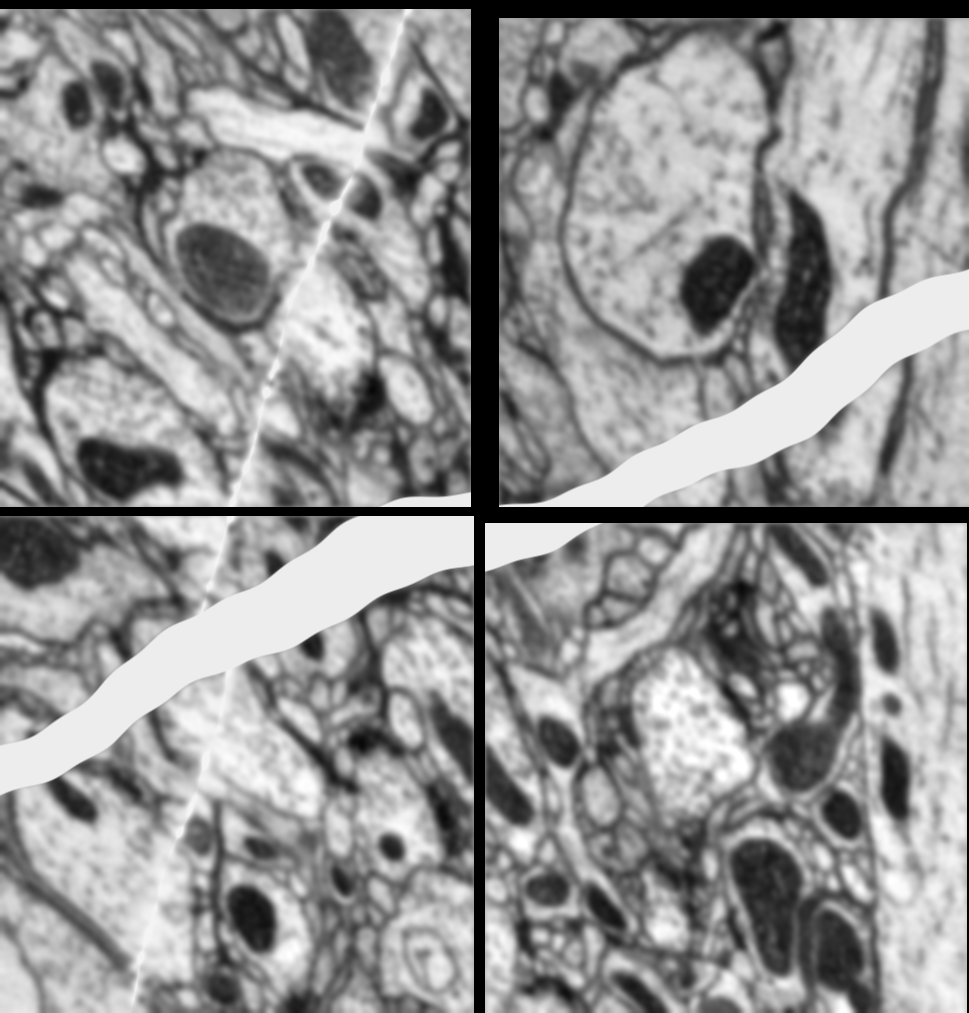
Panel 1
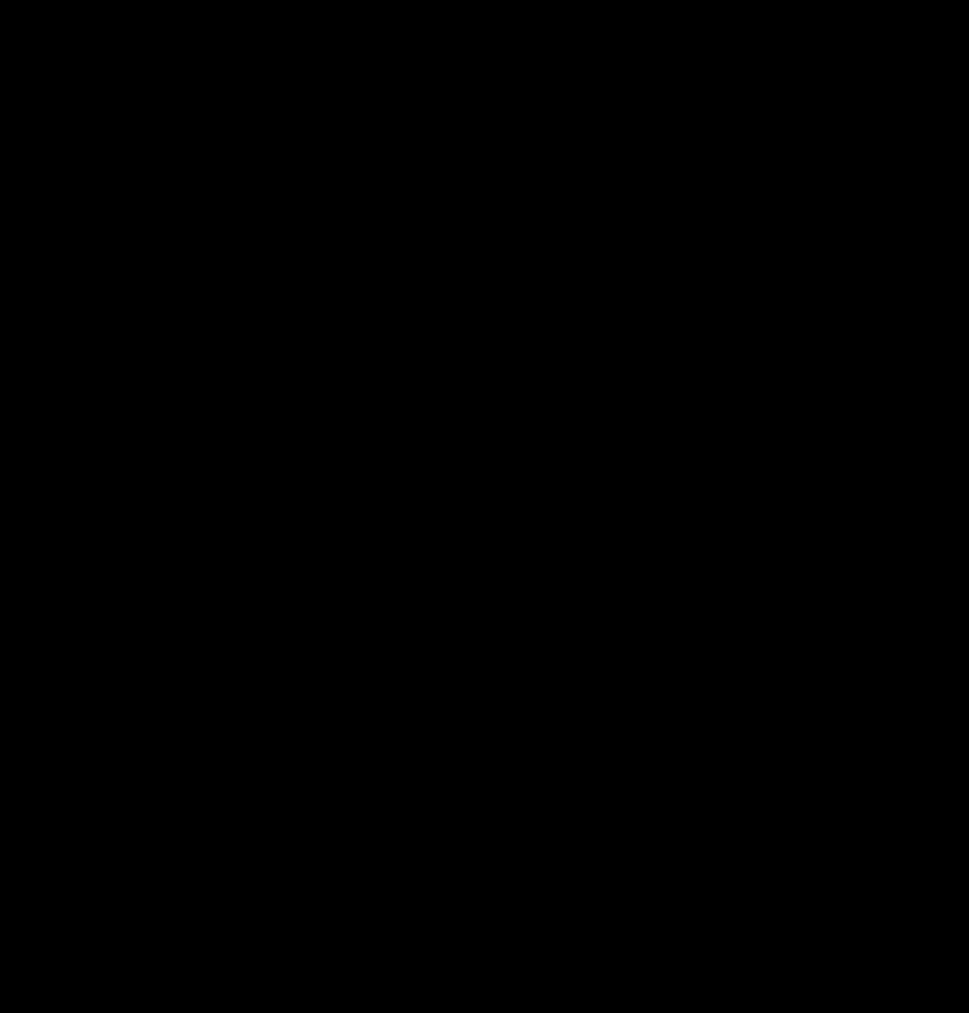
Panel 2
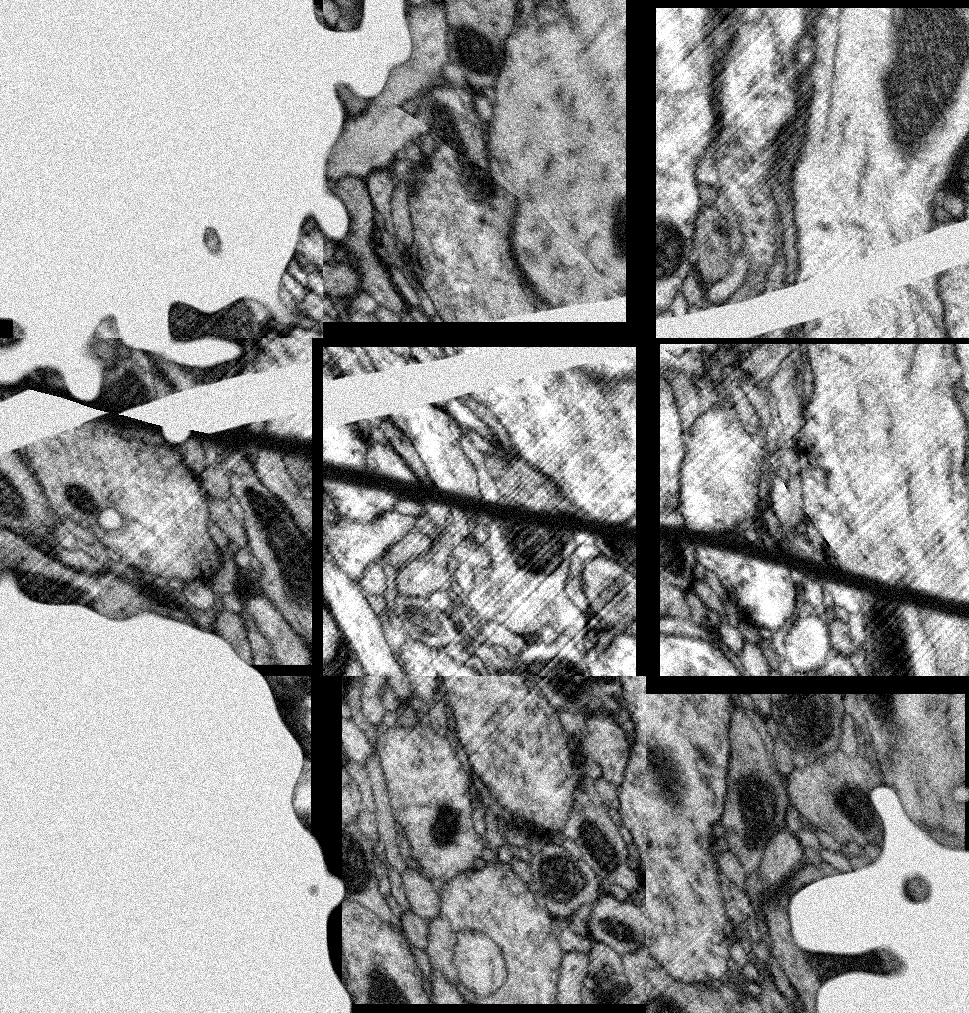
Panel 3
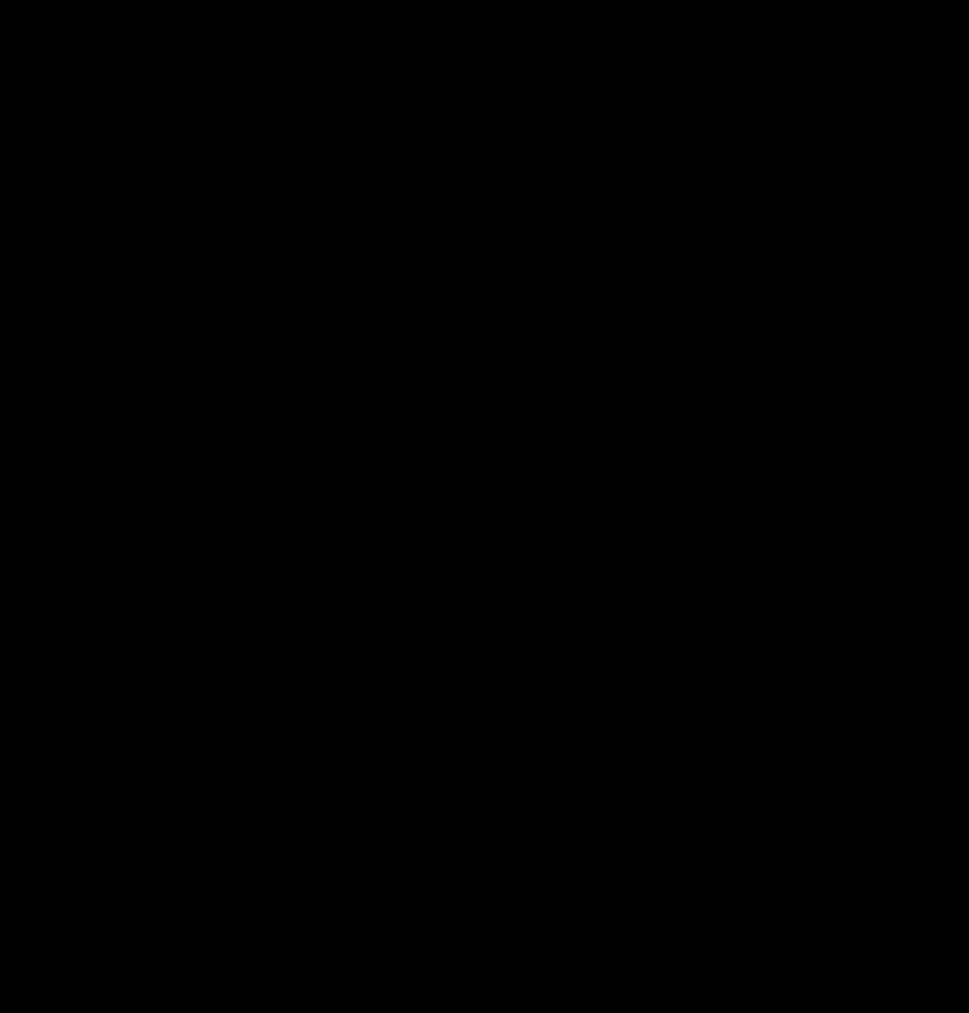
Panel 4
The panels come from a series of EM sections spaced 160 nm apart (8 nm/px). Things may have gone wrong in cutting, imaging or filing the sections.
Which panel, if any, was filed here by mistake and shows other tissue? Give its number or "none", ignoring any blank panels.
none

